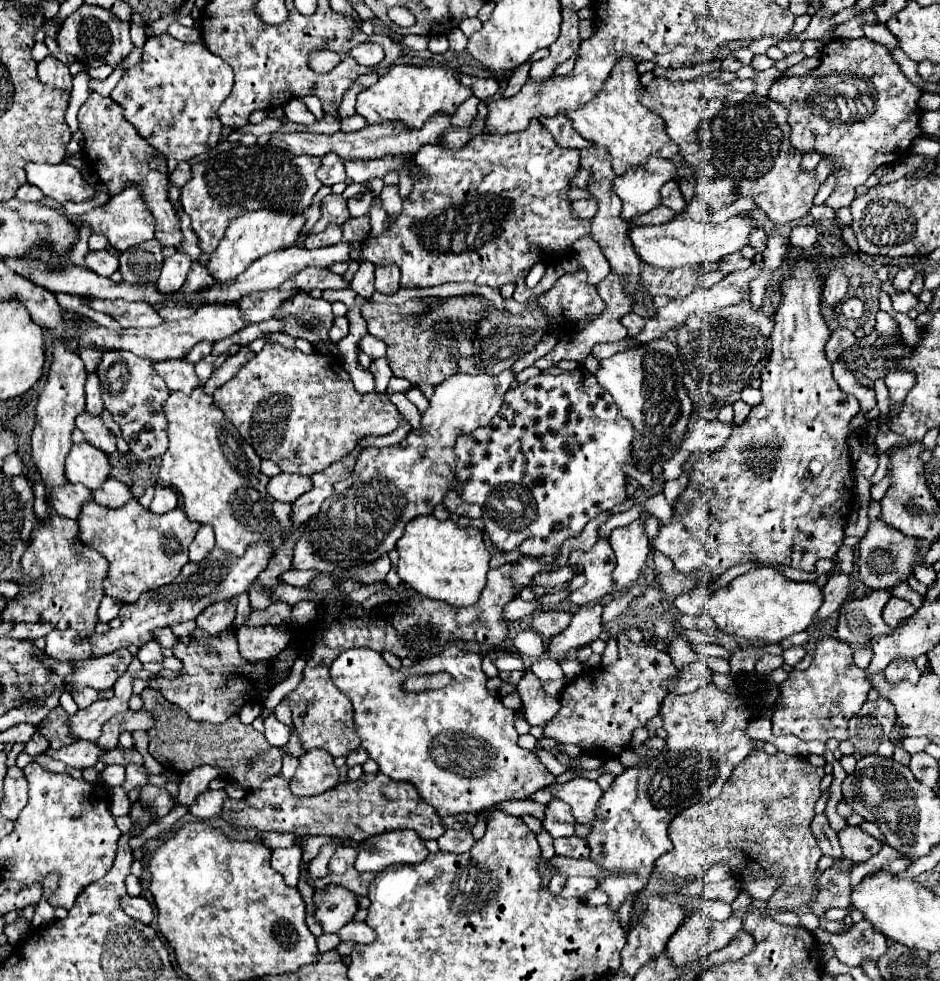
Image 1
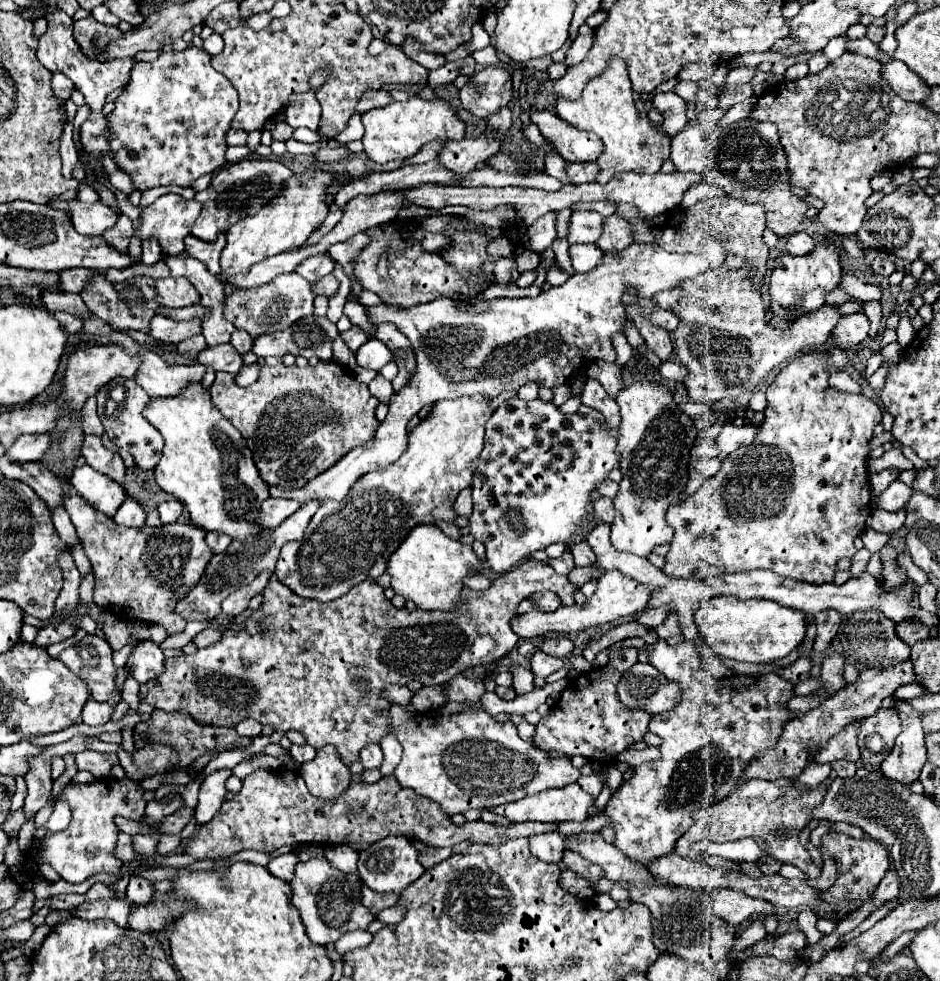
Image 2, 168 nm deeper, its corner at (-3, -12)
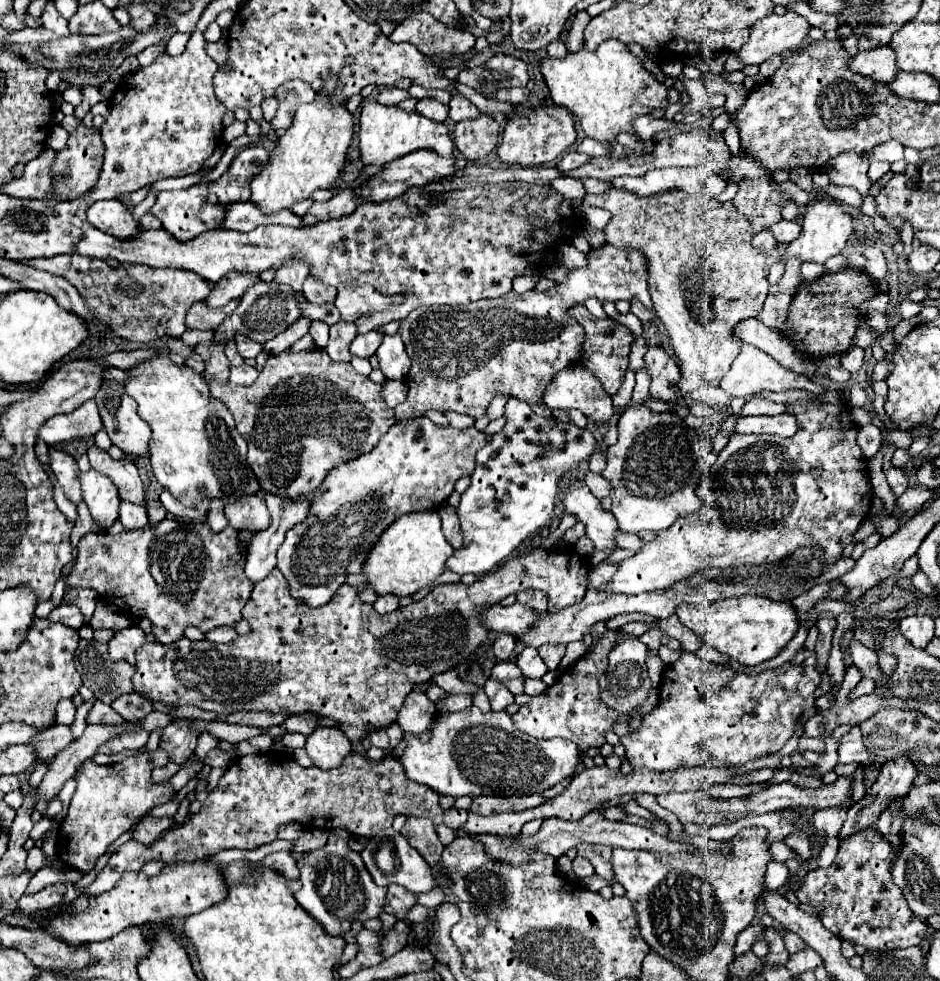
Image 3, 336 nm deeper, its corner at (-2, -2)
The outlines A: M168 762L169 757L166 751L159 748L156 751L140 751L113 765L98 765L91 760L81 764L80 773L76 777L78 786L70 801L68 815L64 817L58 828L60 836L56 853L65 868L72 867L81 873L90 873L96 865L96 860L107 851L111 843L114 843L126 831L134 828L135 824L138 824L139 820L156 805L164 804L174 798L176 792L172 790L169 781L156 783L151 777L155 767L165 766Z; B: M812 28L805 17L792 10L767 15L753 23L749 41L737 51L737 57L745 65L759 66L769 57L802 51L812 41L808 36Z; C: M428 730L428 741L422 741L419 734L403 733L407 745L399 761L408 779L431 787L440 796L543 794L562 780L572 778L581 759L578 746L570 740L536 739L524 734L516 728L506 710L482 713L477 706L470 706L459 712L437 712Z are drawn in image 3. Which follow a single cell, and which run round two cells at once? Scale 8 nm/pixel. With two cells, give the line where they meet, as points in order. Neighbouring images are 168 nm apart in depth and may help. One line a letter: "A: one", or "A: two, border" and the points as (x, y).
A: one
B: one
C: one

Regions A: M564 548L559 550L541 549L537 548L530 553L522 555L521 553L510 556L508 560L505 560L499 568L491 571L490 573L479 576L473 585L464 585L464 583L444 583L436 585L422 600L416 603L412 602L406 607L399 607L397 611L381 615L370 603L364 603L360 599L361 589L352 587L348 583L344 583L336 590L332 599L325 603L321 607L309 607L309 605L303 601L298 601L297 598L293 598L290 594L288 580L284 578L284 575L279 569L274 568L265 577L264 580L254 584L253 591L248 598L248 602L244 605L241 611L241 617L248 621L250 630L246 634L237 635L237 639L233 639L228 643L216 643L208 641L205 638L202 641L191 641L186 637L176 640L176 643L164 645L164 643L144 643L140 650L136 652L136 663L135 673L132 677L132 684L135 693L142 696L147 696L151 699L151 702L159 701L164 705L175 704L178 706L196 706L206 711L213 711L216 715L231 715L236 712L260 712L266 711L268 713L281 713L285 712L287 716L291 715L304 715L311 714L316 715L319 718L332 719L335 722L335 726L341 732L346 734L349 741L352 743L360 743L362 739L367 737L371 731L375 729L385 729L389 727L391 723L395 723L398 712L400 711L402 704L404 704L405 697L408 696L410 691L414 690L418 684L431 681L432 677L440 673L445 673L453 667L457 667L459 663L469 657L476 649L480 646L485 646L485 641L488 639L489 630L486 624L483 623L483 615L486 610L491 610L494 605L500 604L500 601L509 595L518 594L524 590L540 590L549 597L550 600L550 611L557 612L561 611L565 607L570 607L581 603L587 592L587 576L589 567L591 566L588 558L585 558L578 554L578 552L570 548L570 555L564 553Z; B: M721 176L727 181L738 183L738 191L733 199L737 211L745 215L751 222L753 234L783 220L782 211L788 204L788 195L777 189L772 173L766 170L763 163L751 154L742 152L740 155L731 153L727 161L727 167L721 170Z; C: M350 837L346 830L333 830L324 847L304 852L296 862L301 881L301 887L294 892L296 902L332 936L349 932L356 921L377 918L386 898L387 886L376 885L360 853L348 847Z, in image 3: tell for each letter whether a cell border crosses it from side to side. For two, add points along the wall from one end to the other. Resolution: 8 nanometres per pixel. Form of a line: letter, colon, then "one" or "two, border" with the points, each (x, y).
A: one
B: one
C: one

